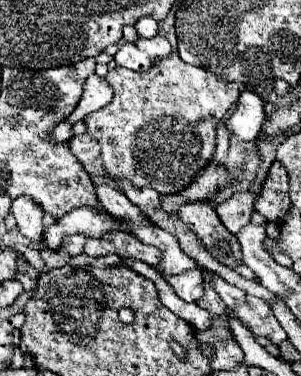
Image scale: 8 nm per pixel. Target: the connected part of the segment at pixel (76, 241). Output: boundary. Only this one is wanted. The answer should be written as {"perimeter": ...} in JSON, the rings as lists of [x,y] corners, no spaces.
{"perimeter":[[[68,236],[62,244],[62,250],[66,250],[70,256],[78,256],[84,252],[84,244],[86,244],[86,236]]]}

